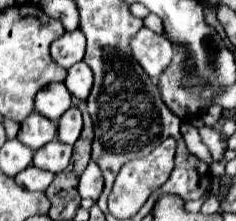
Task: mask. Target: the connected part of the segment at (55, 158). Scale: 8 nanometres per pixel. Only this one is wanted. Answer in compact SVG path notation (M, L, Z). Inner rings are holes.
M51 141L43 149L35 151L33 165L39 167L39 169L51 171L51 173L59 173L59 171L63 171L69 165L71 153L73 153L71 145L63 145L59 141Z

